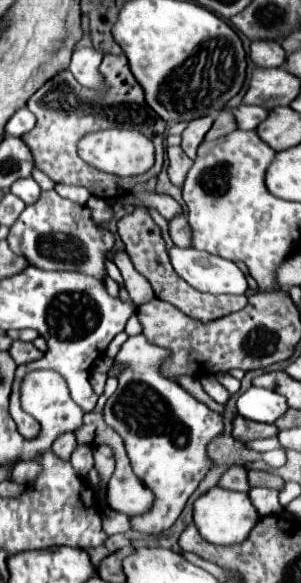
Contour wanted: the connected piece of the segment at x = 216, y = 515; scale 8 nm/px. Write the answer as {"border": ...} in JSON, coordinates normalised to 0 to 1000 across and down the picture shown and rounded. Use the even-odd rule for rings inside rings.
{"border":[[[698,837],[645,861],[645,899],[664,919],[704,933],[791,933],[857,895],[857,878],[817,844],[771,844],[751,837]]]}

